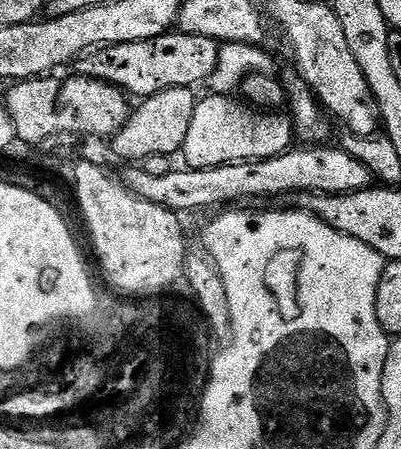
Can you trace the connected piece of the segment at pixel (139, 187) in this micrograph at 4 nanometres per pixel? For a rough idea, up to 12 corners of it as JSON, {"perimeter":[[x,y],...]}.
{"perimeter":[[331,144],[257,162],[121,174],[141,200],[209,210],[278,194],[366,190],[369,168]]}

